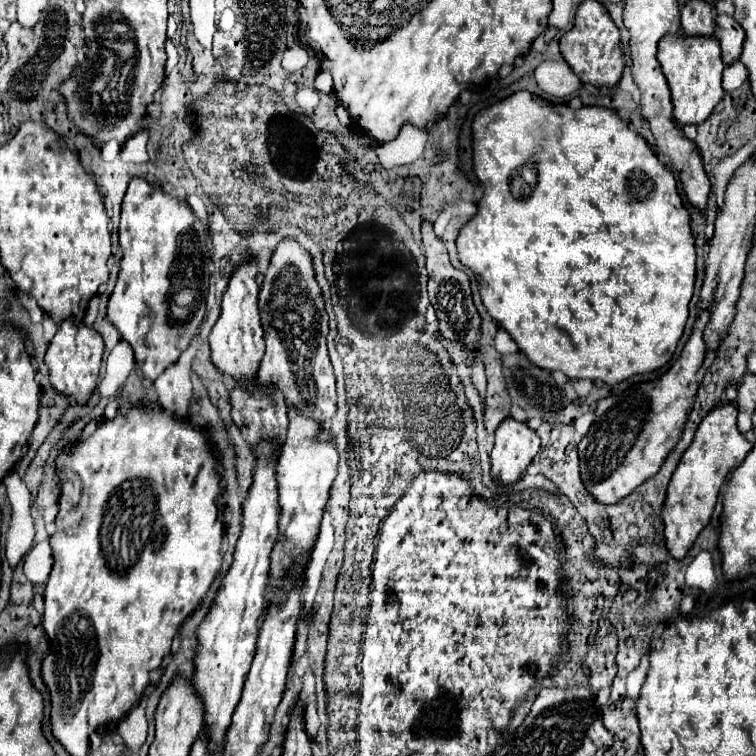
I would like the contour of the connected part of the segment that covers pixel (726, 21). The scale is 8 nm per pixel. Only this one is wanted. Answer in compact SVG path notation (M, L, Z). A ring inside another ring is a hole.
M717 14L715 18L715 34L713 38L719 40L721 58L725 64L739 60L739 52L743 48L743 28L727 14Z

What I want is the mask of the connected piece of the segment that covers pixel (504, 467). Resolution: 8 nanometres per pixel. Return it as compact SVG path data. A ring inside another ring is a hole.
M507 418L495 432L491 458L491 478L501 484L515 484L533 456L539 452L539 436L525 424Z

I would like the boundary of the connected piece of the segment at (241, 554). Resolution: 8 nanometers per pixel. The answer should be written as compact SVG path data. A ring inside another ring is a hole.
M259 444L259 460L255 462L253 486L247 494L243 506L243 530L235 548L235 560L227 574L223 576L221 588L197 628L197 648L195 648L195 672L193 688L203 700L203 720L211 752L223 750L225 734L231 724L235 706L239 704L245 676L251 668L255 656L255 644L259 634L259 614L265 610L265 590L269 584L269 556L273 542L277 540L279 522L279 502L275 500L275 464L269 452L275 452L273 444Z

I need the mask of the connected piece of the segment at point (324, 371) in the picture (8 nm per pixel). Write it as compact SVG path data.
M293 240L279 242L259 292L261 326L265 332L265 356L259 366L259 384L275 386L283 392L285 404L325 428L337 410L335 376L327 354L327 314L321 290L315 282L311 256Z

